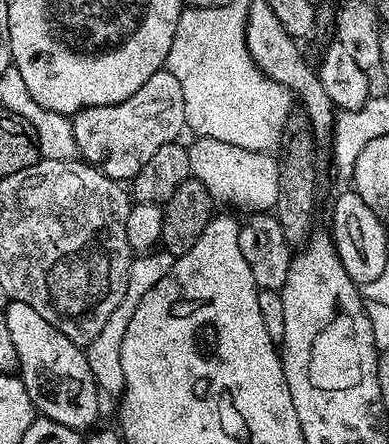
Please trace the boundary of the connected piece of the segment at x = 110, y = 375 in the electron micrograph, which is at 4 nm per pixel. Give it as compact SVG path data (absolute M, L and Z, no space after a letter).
M154 250L138 255L129 265L129 281L127 282L127 294L123 294L123 302L115 306L115 311L111 313L111 318L107 318L103 330L88 345L87 355L90 364L99 369L99 388L102 393L105 392L113 398L120 397L125 390L125 379L123 378L123 334L127 334L127 325L131 323L131 314L135 314L135 306L143 302L143 294L163 278L163 274L169 272L171 257L164 250Z

